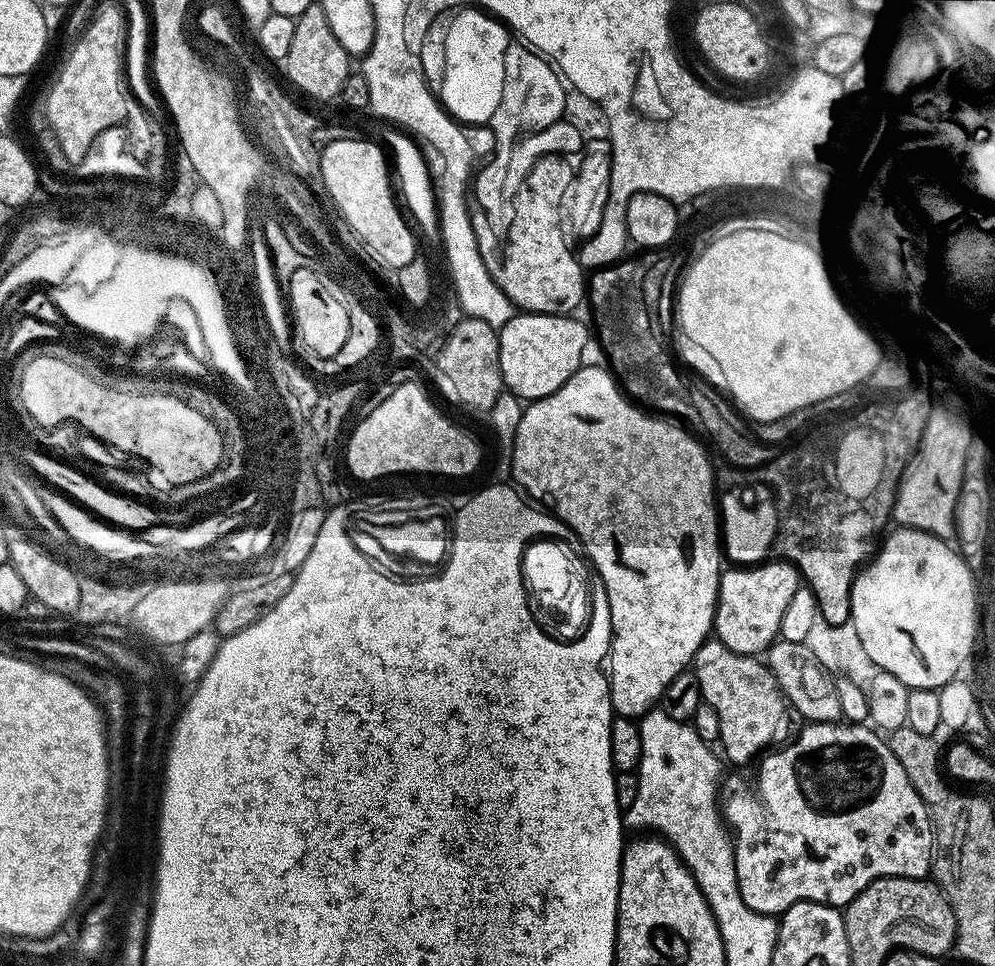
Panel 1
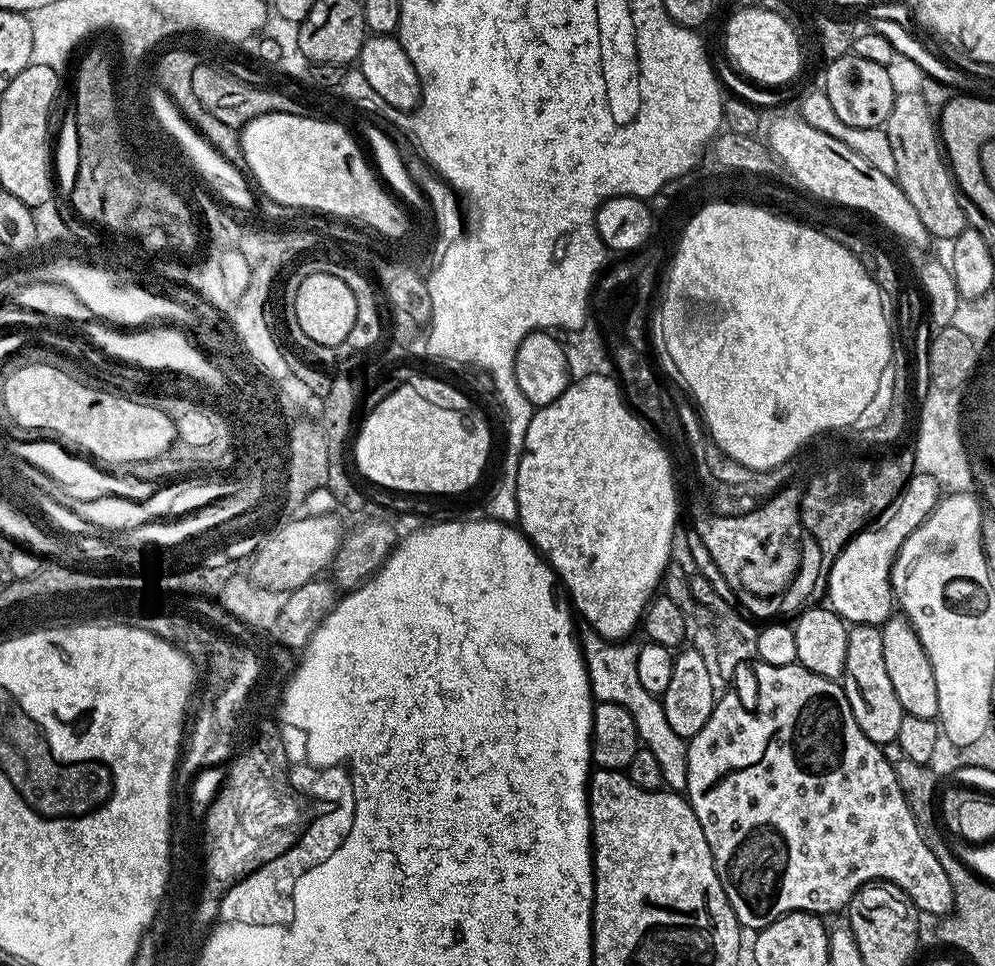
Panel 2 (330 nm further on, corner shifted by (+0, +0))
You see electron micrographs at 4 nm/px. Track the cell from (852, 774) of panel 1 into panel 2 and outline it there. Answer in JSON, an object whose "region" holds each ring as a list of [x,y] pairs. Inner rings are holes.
{"region":[[[757,663],[756,667],[756,712],[751,712],[740,701],[736,692],[728,692],[719,697],[702,730],[687,741],[688,746],[688,787],[686,799],[698,818],[698,826],[702,826],[702,834],[706,834],[706,842],[710,846],[710,854],[714,858],[714,870],[718,874],[718,882],[722,882],[722,890],[726,890],[726,898],[734,910],[740,927],[762,929],[773,924],[791,912],[836,912],[847,909],[854,894],[863,884],[871,884],[874,880],[887,880],[896,884],[911,899],[916,911],[921,914],[943,918],[955,906],[954,890],[950,886],[950,878],[935,858],[934,853],[925,840],[919,822],[916,821],[910,806],[904,797],[904,791],[898,786],[898,778],[884,757],[884,749],[879,744],[870,742],[862,730],[858,730],[858,722],[854,722],[854,710],[850,710],[850,702],[844,693],[843,683],[830,677],[812,673],[800,663],[790,666],[770,666]]]}

